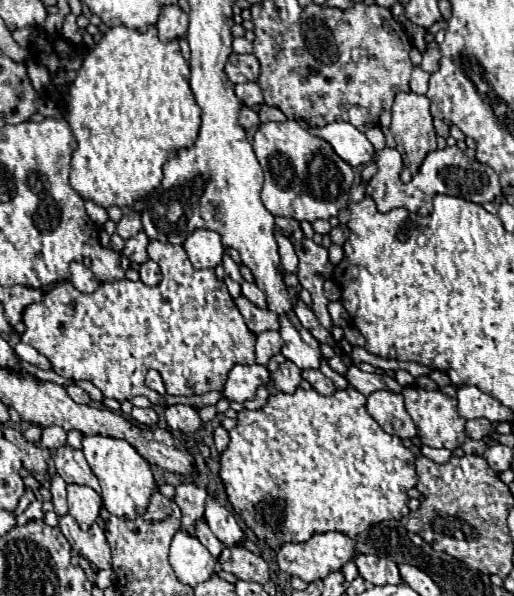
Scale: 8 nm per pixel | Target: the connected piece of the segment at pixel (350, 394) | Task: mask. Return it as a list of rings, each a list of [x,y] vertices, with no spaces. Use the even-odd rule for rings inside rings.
[[[298,387],[294,393],[270,395],[268,403],[256,411],[242,409],[238,413],[238,425],[230,431],[230,443],[218,457],[220,479],[234,511],[274,551],[284,543],[306,543],[312,535],[328,531],[356,537],[372,523],[402,519],[410,513],[406,491],[418,481],[414,471],[416,459],[402,445],[402,439],[376,427],[364,403],[366,397],[354,387],[336,389],[332,395]]]

